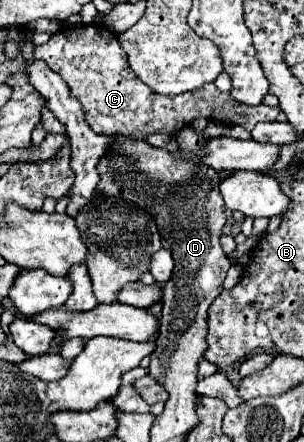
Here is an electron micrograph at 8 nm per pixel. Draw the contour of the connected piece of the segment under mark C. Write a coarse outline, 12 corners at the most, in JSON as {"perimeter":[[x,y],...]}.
{"perimeter":[[104,25],[34,45],[98,135],[174,135],[196,117],[252,131],[278,107],[214,83],[152,93]]}

